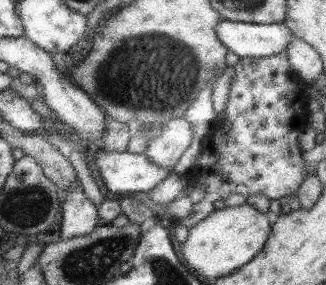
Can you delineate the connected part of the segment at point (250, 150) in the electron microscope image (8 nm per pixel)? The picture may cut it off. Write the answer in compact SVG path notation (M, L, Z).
M286 50L264 58L240 58L232 69L234 69L234 74L232 74L226 110L222 112L222 116L216 116L211 132L203 138L200 154L196 156L191 173L186 174L187 184L180 194L180 196L188 196L194 186L202 183L206 186L206 195L194 205L193 214L188 215L187 218L176 219L169 216L175 228L185 226L189 230L192 229L215 211L216 200L225 200L232 193L245 197L260 193L270 200L296 194L302 182L306 180L306 176L309 175L304 164L304 157L302 157L303 151L298 142L298 135L309 125L307 101L310 98L308 92L302 92L302 86L296 80L294 70L290 68Z

